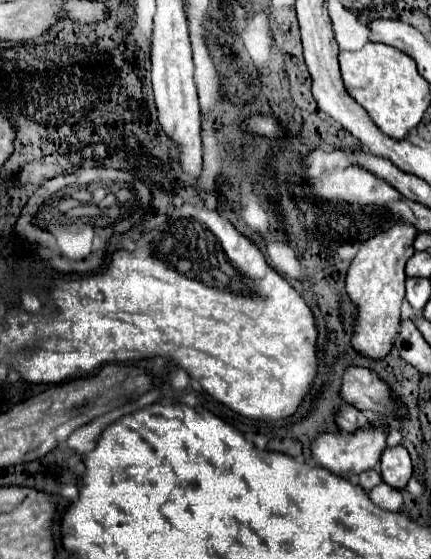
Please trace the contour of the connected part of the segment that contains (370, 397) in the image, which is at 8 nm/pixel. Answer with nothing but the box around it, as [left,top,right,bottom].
[341,366,403,414]

